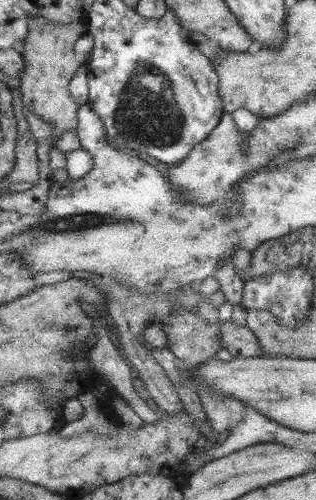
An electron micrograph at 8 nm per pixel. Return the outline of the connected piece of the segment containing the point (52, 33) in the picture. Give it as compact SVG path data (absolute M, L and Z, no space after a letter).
M38 17L29 20L29 27L30 32L23 46L25 67L20 78L20 91L27 109L42 120L54 124L53 132L50 132L52 148L58 136L68 130L76 132L79 125L81 104L76 102L69 86L82 65L75 51L76 43L88 32L89 27L82 21L63 25Z

